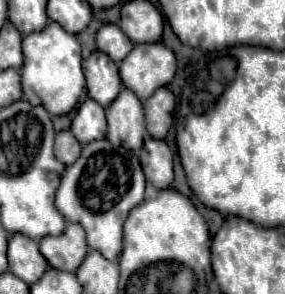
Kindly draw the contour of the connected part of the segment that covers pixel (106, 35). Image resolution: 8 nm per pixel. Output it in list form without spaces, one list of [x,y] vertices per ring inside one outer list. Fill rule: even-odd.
[[[114,23],[102,25],[96,33],[96,45],[102,53],[110,55],[110,59],[114,59],[116,63],[120,63],[134,47],[134,43],[122,33],[122,29]]]

